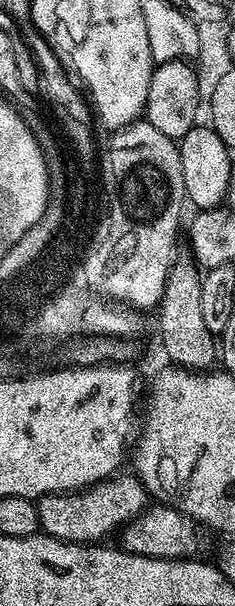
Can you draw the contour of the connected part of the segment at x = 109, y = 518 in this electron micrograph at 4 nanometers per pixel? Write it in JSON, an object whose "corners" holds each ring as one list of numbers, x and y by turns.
{"corners":[[117,475,75,493,47,493,36,501,40,527,48,536,69,543,100,543,112,532,123,530,128,522,150,504,148,489,135,475]]}

